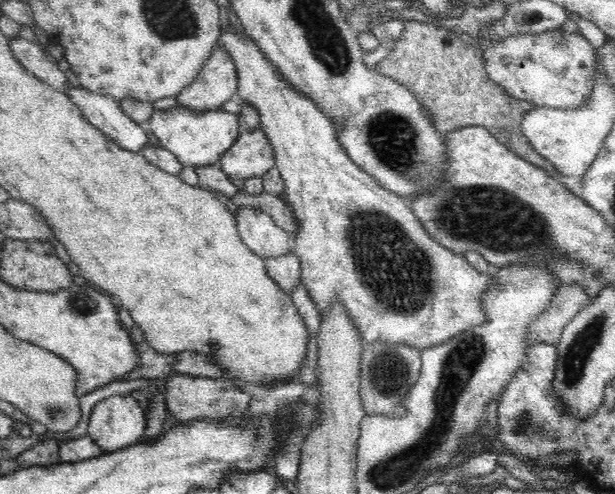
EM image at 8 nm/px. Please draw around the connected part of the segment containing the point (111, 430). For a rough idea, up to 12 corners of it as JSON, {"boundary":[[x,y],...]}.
{"boundary":[[131,394],[93,408],[87,435],[111,453],[136,444],[146,413]]}

